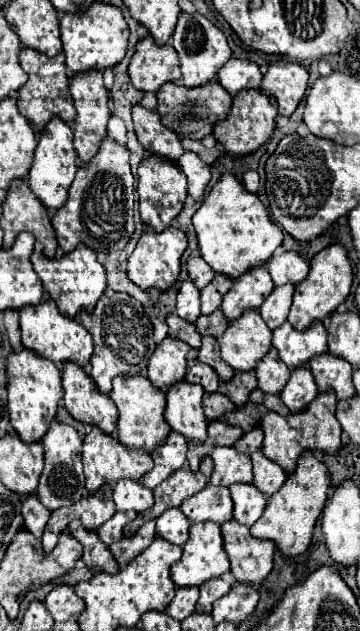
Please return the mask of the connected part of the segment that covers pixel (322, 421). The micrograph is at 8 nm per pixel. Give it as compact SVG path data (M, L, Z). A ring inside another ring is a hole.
M332 392L318 394L316 400L300 414L280 416L276 412L268 412L262 418L262 432L264 432L262 452L266 454L266 458L270 458L278 466L286 468L288 474L294 472L296 460L300 458L300 454L304 450L320 450L324 454L338 454L338 450L342 448L342 442L340 442L342 430L340 430L340 424L336 420L334 412L336 412L336 398Z

